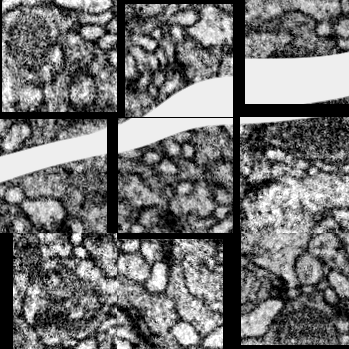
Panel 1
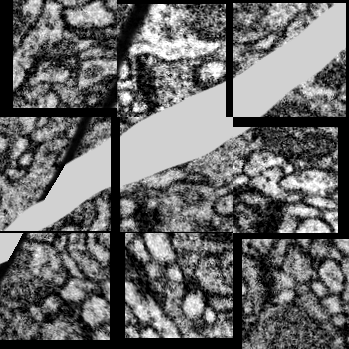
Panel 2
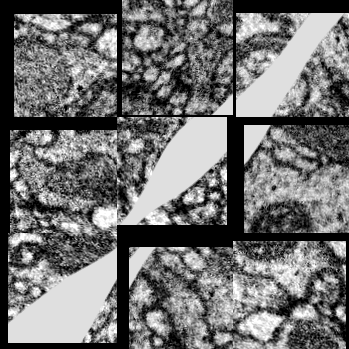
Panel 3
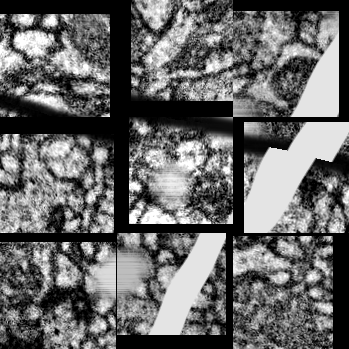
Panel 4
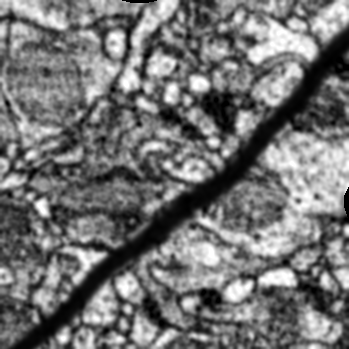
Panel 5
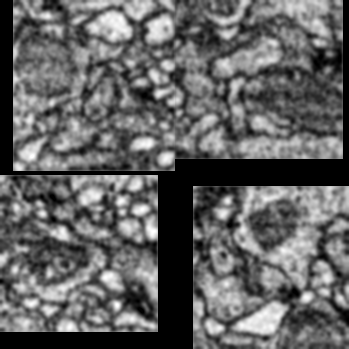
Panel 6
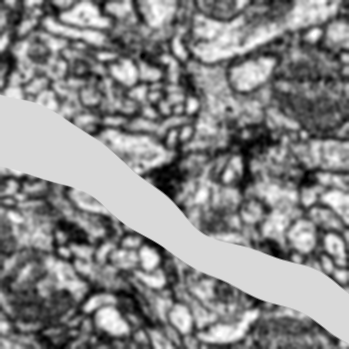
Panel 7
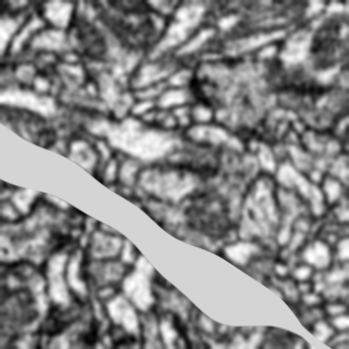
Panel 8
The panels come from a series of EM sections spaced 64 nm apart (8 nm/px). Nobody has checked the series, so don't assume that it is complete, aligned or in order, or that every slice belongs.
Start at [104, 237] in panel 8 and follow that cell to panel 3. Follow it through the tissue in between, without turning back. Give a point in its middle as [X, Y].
[170, 261]

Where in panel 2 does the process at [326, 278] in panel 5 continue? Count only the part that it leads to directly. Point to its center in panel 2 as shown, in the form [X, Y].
[329, 273]

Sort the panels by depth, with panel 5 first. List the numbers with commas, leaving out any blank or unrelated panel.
5, 3, 6, 1, 7, 2, 4, 8

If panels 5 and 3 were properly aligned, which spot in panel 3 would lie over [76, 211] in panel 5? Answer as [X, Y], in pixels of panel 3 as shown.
[56, 196]

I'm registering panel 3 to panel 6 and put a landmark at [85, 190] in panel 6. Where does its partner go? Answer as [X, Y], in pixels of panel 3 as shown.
[104, 213]

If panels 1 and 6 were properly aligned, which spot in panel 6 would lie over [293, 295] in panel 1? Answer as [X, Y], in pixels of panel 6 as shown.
[300, 296]

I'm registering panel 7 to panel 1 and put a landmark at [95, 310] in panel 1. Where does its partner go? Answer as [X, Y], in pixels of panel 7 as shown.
[75, 301]

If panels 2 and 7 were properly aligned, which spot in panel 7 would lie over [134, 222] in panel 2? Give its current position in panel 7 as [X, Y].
[132, 239]

